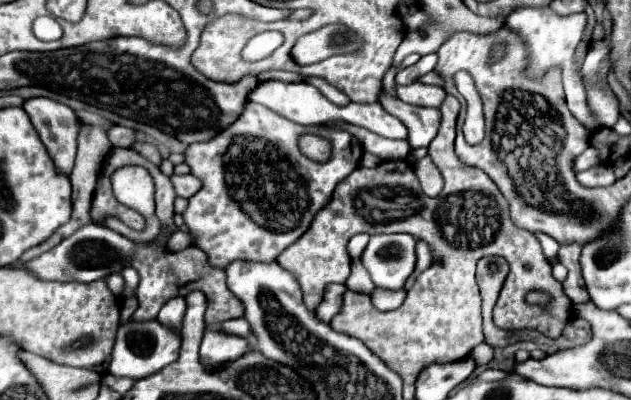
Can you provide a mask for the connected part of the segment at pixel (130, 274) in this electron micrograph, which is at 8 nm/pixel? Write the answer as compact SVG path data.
M128 266L128 268L124 268L122 270L122 276L124 276L124 280L126 280L126 292L124 292L124 298L128 298L128 296L132 296L134 292L136 292L136 286L138 286L138 282L140 282L140 276L138 276L138 272L132 268L132 266Z

